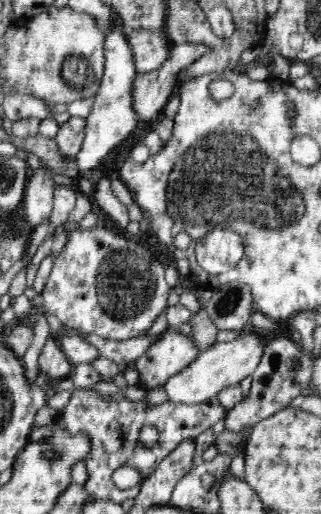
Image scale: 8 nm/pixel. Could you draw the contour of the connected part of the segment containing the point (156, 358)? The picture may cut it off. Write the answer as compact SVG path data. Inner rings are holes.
M166 331L133 363L133 368L139 372L137 385L145 389L163 386L195 358L198 358L198 348L190 335Z

